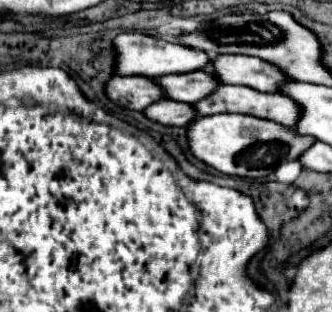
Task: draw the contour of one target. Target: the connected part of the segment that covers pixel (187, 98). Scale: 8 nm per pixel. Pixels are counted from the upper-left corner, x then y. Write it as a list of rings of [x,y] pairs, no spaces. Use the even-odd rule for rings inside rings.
[[[191,71],[181,75],[165,75],[157,79],[165,89],[167,99],[183,101],[183,103],[199,103],[205,95],[213,95],[213,91],[221,85],[213,71]]]

